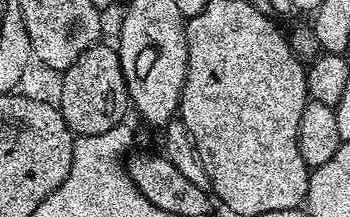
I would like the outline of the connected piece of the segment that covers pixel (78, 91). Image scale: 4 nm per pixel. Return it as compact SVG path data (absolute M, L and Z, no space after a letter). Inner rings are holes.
M99 41L80 53L61 76L62 92L56 103L75 136L108 133L108 129L127 118L126 110L129 112L132 107L118 52L113 46L105 47L104 44Z

